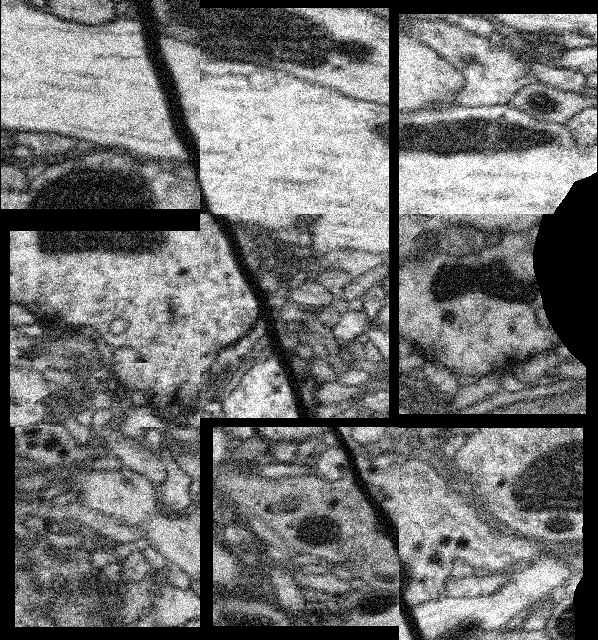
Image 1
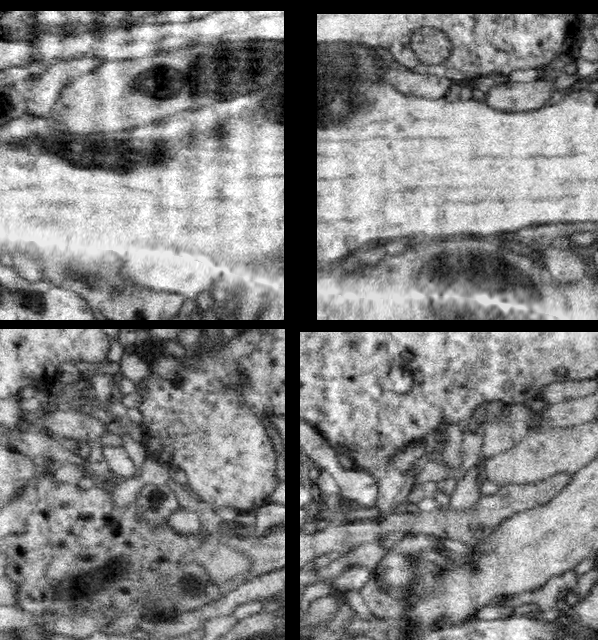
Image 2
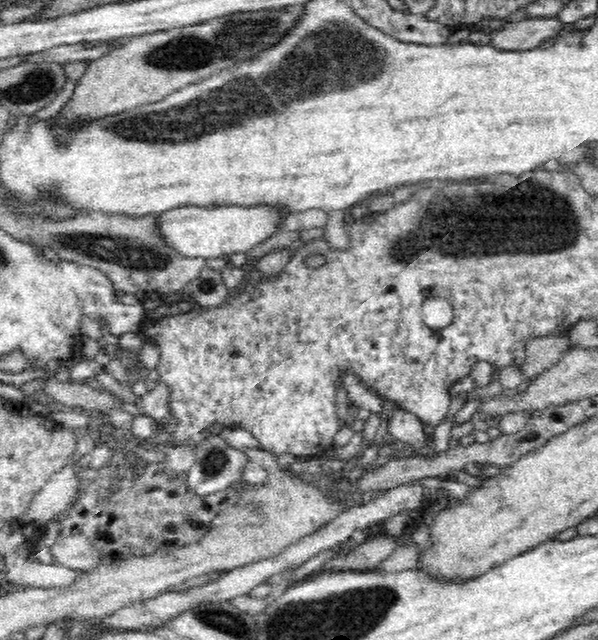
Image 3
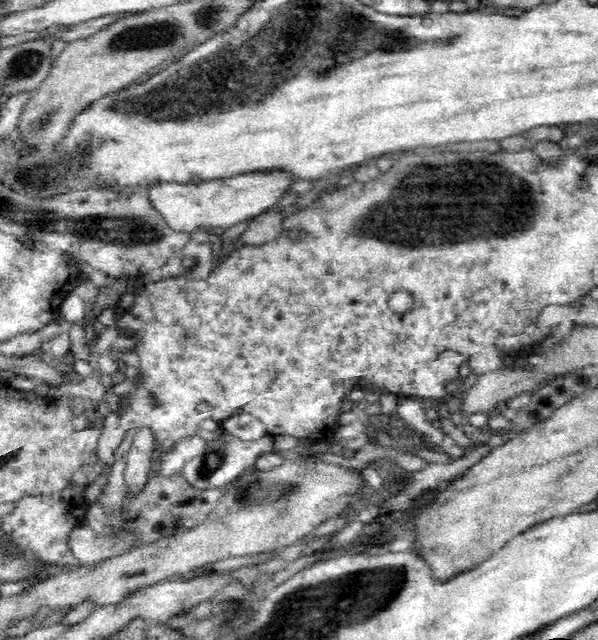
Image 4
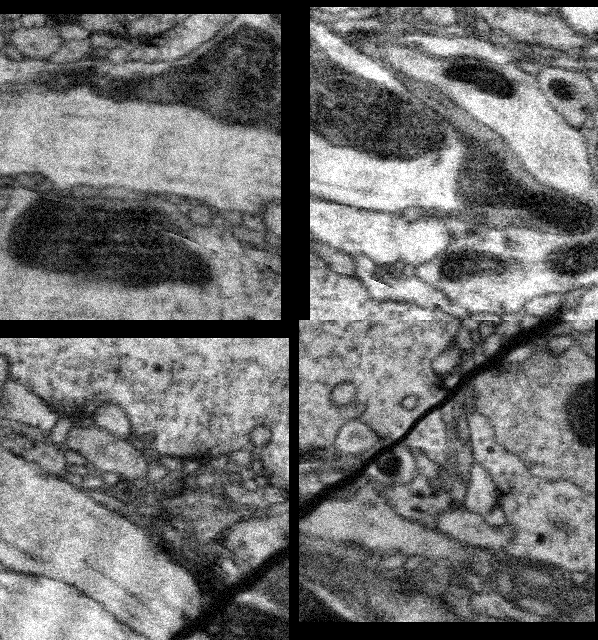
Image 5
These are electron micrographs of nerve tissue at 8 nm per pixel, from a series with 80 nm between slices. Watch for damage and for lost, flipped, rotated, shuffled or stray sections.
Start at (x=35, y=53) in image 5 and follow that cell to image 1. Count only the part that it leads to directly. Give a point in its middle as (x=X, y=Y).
(x=95, y=8)

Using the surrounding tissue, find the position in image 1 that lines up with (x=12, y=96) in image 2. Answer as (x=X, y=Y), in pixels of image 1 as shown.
(x=517, y=93)

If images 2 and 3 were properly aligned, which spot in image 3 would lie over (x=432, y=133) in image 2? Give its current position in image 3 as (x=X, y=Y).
(x=432, y=79)

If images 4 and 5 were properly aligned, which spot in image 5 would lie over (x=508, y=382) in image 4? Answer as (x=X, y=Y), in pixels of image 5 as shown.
(x=85, y=436)

